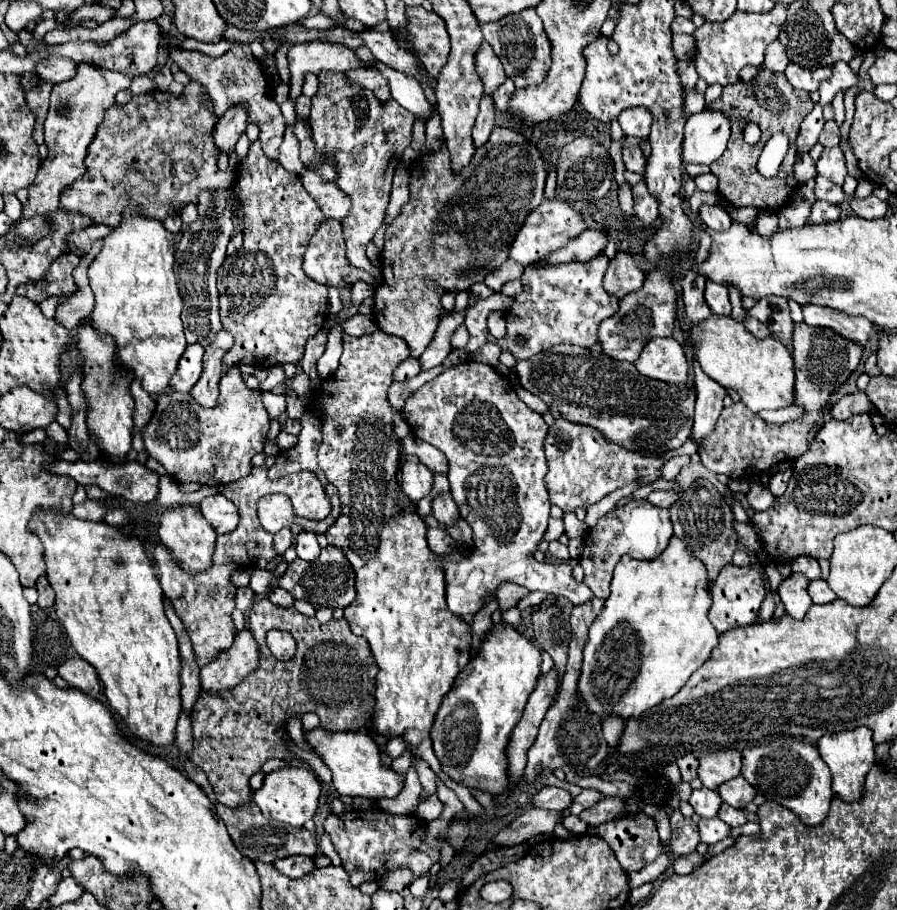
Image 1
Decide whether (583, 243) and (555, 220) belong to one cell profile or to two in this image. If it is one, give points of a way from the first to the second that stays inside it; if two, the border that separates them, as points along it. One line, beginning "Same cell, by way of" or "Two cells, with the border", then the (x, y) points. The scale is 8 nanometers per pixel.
Two cells, with the border (535, 264), (552, 255), (552, 252), (557, 251), (557, 249), (563, 248), (569, 239), (574, 239), (580, 232), (586, 231), (586, 228)

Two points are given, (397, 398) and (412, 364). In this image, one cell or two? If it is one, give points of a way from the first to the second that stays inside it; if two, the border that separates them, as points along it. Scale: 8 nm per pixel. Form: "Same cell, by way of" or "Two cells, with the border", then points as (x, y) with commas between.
Two cells, with the border (394, 382), (409, 381), (409, 379), (412, 379), (413, 377), (415, 377), (415, 375), (418, 375), (421, 371)

